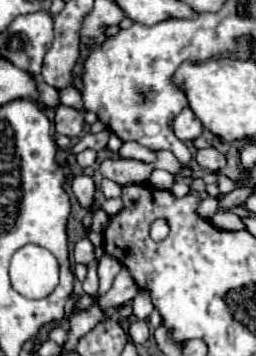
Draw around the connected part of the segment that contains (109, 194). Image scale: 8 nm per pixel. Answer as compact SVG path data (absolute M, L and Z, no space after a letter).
M103 178L101 182L101 187L103 194L107 199L119 198L121 195L121 186L107 178Z

